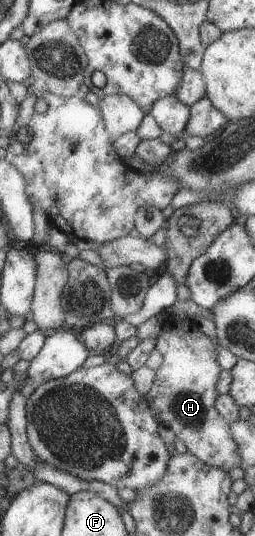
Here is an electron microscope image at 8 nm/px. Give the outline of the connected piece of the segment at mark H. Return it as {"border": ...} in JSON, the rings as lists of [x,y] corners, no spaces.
{"border":[[[171,316],[161,321],[155,349],[162,357],[162,364],[155,370],[152,387],[144,396],[154,420],[169,427],[176,439],[186,446],[187,452],[206,466],[224,472],[239,467],[239,452],[233,443],[229,423],[216,412],[214,406],[218,395],[215,384],[220,374],[215,345],[200,331],[194,320]]]}

